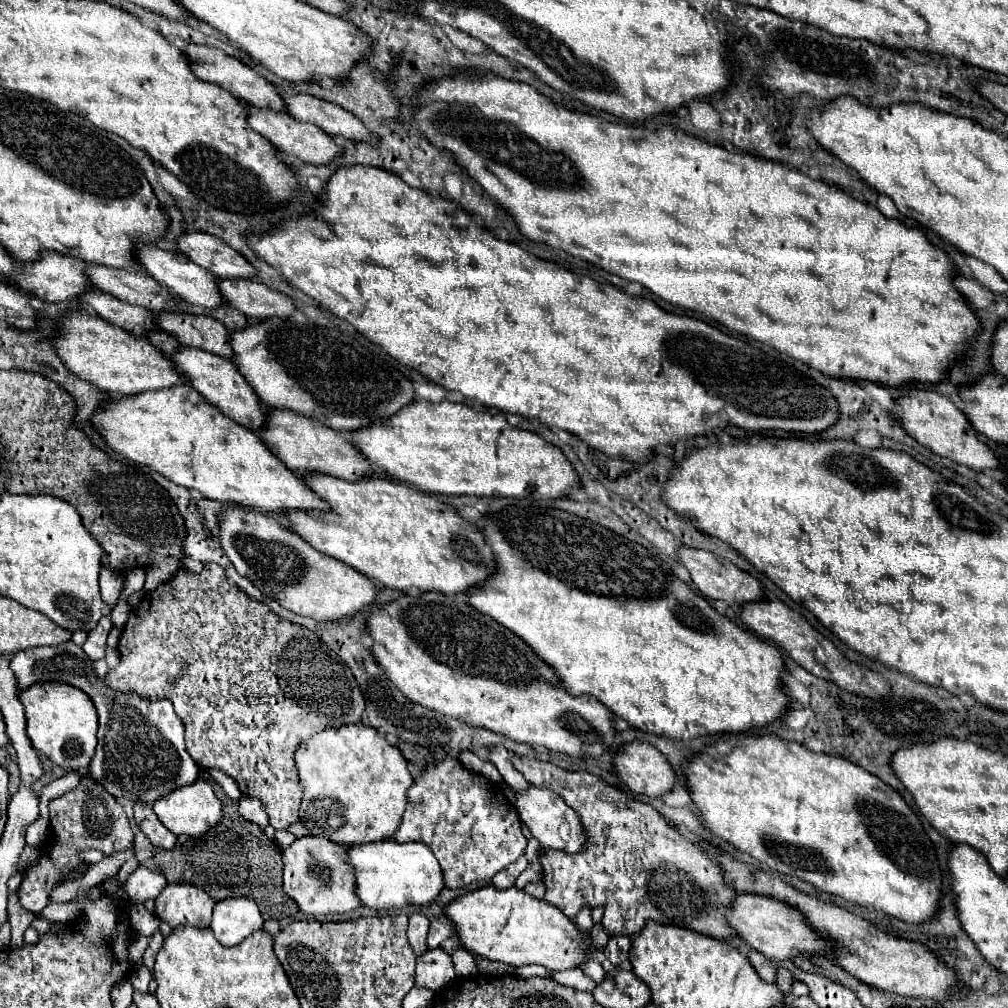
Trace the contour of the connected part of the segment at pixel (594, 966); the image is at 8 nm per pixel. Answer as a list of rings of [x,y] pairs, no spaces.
[[[590,954],[590,956],[588,956],[588,960],[584,962],[584,966],[580,966],[580,970],[582,970],[584,974],[588,974],[594,982],[600,982],[600,980],[602,980],[602,976],[604,976],[604,970],[602,970],[600,962],[594,958],[594,954]]]

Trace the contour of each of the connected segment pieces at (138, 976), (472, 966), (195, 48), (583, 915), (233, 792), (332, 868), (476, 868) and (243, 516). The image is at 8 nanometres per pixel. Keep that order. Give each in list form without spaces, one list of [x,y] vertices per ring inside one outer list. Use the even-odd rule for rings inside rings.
[[[138,966],[138,968],[134,970],[134,974],[130,976],[130,982],[132,982],[132,986],[134,986],[136,992],[140,992],[140,994],[150,994],[150,990],[148,990],[150,978],[152,978],[150,970],[148,970],[146,966]]]
[[[458,948],[454,954],[452,954],[452,962],[454,962],[454,968],[456,968],[456,974],[458,976],[476,976],[478,974],[478,966],[474,962],[474,956],[462,948]]]
[[[188,44],[188,48],[184,50],[190,66],[192,66],[192,72],[204,80],[204,82],[210,82],[210,84],[216,84],[224,90],[228,90],[234,98],[246,102],[246,104],[252,104],[252,106],[258,106],[258,108],[272,108],[272,110],[284,110],[284,102],[278,94],[278,90],[268,82],[264,80],[260,74],[256,74],[252,68],[248,68],[246,64],[242,64],[240,60],[224,54],[222,50],[218,48],[208,48],[208,46],[198,46],[198,44]]]
[[[584,908],[576,918],[574,918],[574,924],[580,928],[580,934],[590,934],[590,928],[592,928],[592,918],[590,918],[590,910]]]
[[[210,770],[210,776],[212,776],[212,780],[214,780],[230,798],[238,800],[238,798],[242,796],[240,790],[238,790],[238,786],[236,786],[236,782],[234,782],[230,776],[226,776],[224,772],[220,772],[220,770]]]
[[[322,836],[298,838],[282,852],[284,860],[284,892],[298,904],[306,916],[342,914],[360,906],[354,896],[354,874],[346,866],[346,846],[334,844]]]
[[[446,758],[440,764],[428,766],[426,772],[414,780],[408,792],[408,808],[402,816],[402,824],[392,838],[398,842],[426,844],[434,852],[442,868],[446,888],[452,888],[452,886],[462,888],[476,880],[492,880],[492,884],[496,884],[498,888],[510,888],[514,880],[518,878],[518,874],[522,874],[528,866],[528,862],[516,862],[524,854],[528,840],[524,838],[520,830],[520,818],[516,814],[516,808],[506,800],[500,784],[494,784],[484,776],[470,774],[466,768],[462,768],[462,764],[456,758]]]
[[[226,506],[218,516],[218,526],[220,546],[238,574],[296,614],[310,616],[318,622],[342,620],[370,604],[378,592],[358,570],[332,556],[316,552],[272,514],[256,514],[238,506]]]

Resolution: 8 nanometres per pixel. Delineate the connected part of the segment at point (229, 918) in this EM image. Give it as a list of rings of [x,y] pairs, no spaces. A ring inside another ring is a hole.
[[[226,898],[222,910],[214,910],[212,932],[222,946],[236,946],[252,932],[262,928],[262,916],[250,898]]]

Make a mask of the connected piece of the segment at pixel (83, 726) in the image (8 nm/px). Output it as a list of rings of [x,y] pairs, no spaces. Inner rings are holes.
[[[44,682],[32,684],[28,690],[20,690],[20,700],[26,710],[28,738],[40,754],[66,770],[78,770],[90,764],[96,748],[98,714],[86,692],[70,684]]]

